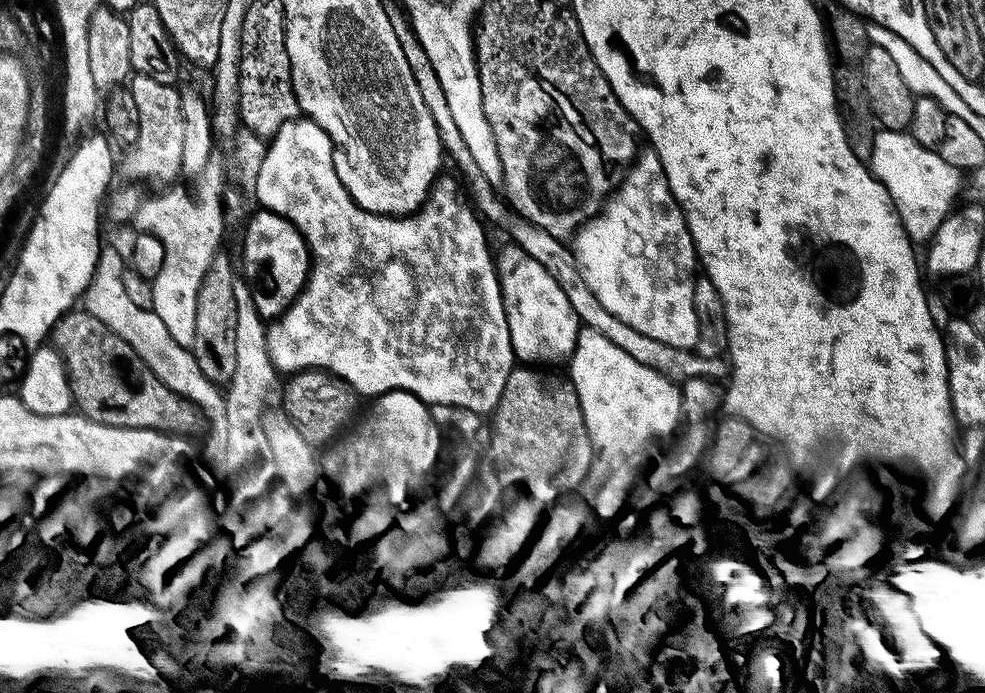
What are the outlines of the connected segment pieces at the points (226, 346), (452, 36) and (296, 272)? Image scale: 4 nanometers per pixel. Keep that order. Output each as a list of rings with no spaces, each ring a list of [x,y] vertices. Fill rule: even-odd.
[[[224,250],[217,251],[210,266],[204,271],[202,286],[198,290],[198,302],[194,314],[194,342],[190,349],[198,362],[198,367],[213,383],[227,385],[237,365],[235,327],[238,326],[238,306],[234,290],[238,286],[238,268],[232,265]]]
[[[420,30],[416,32],[416,37],[422,50],[426,50],[426,58],[430,58],[430,66],[434,66],[434,74],[438,74],[438,82],[446,94],[446,106],[450,106],[450,115],[458,125],[458,134],[462,134],[462,142],[466,142],[466,150],[470,150],[470,158],[474,158],[479,177],[483,177],[488,183],[485,185],[503,185],[502,160],[498,158],[494,130],[490,130],[490,122],[486,122],[486,110],[482,110],[482,86],[478,78],[473,33]]]
[[[256,210],[256,213],[248,220],[248,229],[244,232],[244,268],[242,264],[242,276],[246,279],[246,286],[252,291],[252,301],[256,307],[256,313],[261,318],[275,318],[281,316],[291,304],[293,304],[304,291],[308,283],[310,271],[310,253],[308,243],[304,241],[304,235],[292,225],[285,216],[279,216],[277,212]]]

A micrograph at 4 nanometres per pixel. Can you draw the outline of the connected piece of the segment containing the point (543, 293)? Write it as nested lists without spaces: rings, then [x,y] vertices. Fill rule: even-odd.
[[[508,242],[501,252],[495,253],[494,259],[496,273],[500,279],[502,302],[506,310],[506,322],[510,326],[510,342],[517,361],[528,366],[548,366],[544,364],[560,364],[563,360],[564,363],[571,361],[572,351],[575,350],[580,337],[582,323],[553,274],[550,274],[546,267],[515,242]]]

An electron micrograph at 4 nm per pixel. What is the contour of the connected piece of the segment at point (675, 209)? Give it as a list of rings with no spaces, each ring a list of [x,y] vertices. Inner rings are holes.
[[[624,178],[620,187],[608,197],[603,212],[599,212],[593,220],[588,220],[576,231],[574,243],[576,264],[586,286],[610,314],[638,333],[669,346],[691,350],[697,347],[699,322],[694,310],[694,288],[698,277],[696,244],[692,241],[684,212],[678,206],[668,184],[662,196],[662,190],[634,192],[630,188],[630,178]]]

